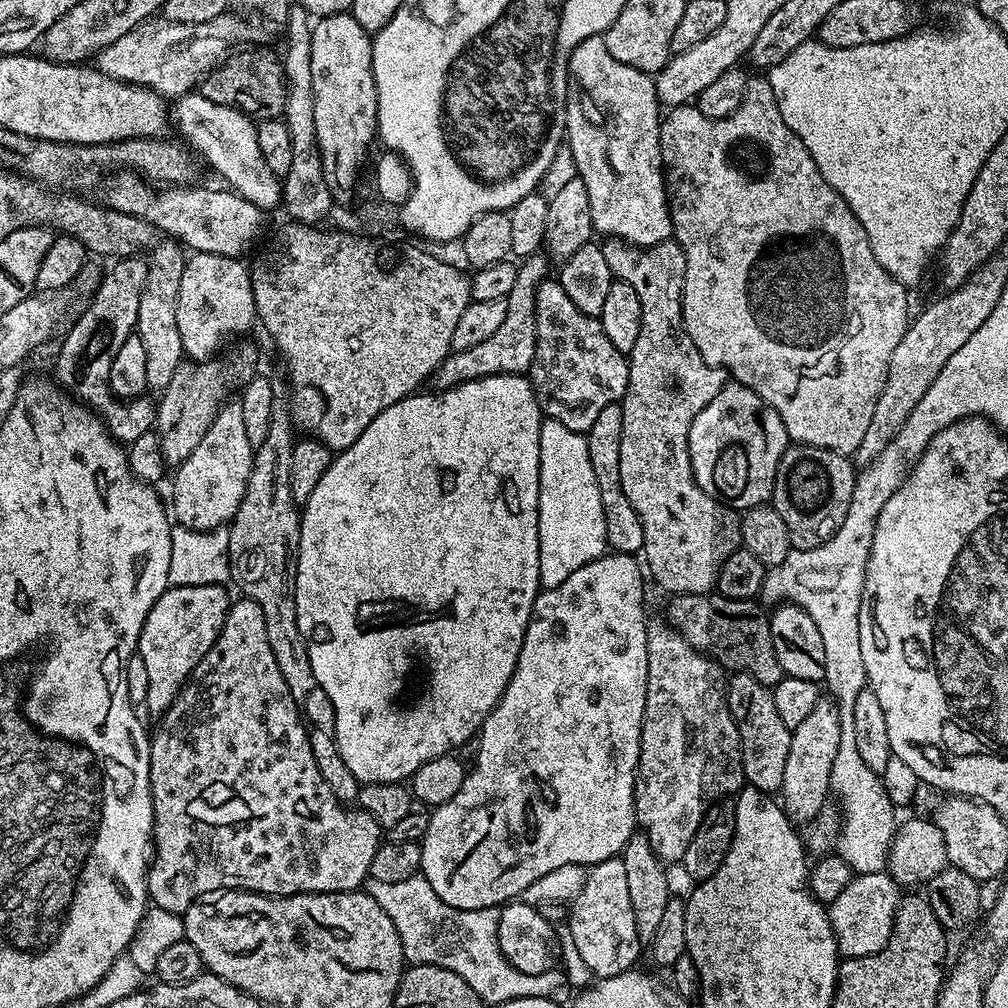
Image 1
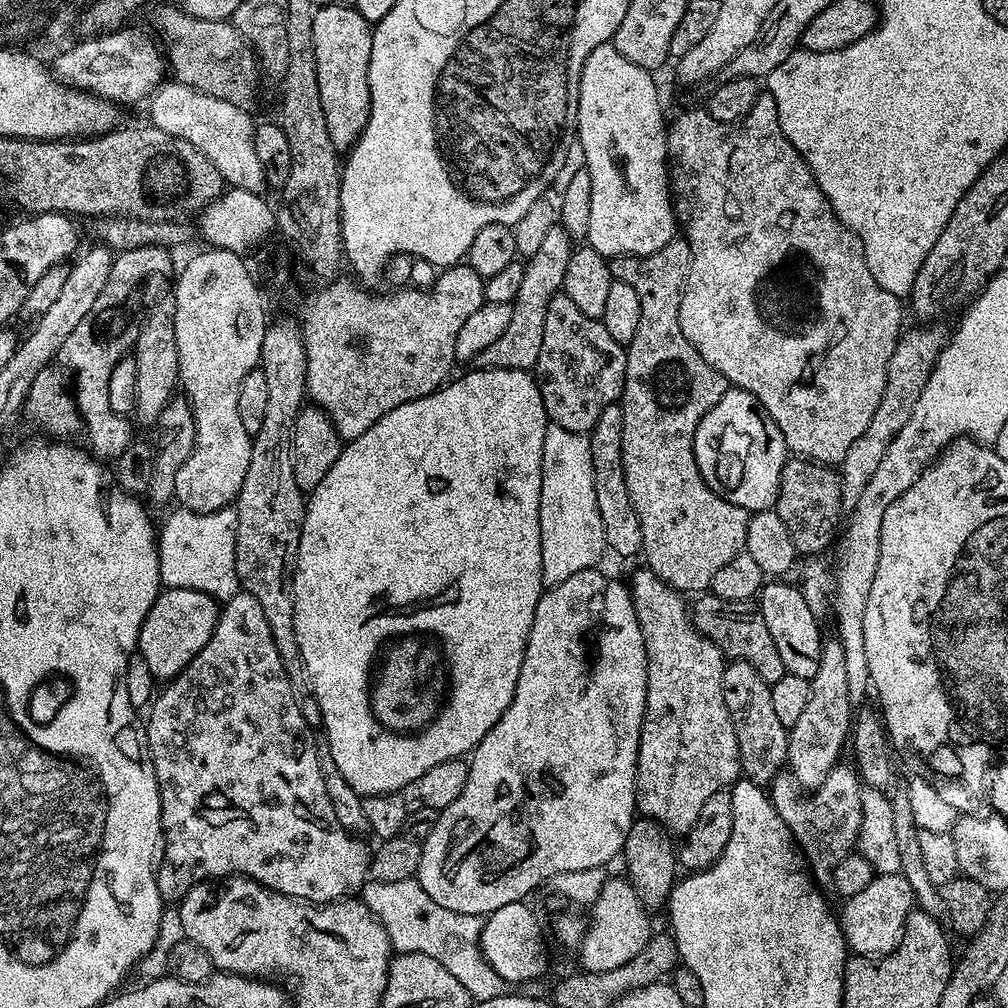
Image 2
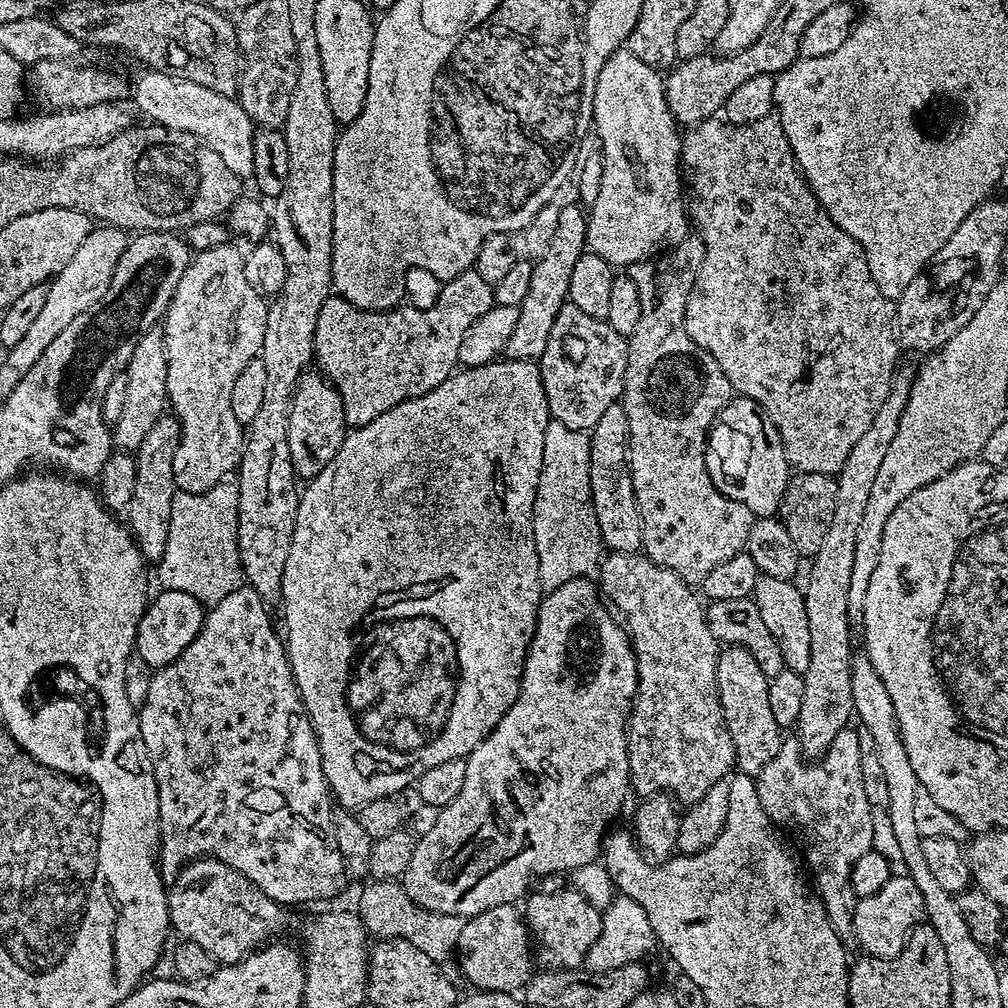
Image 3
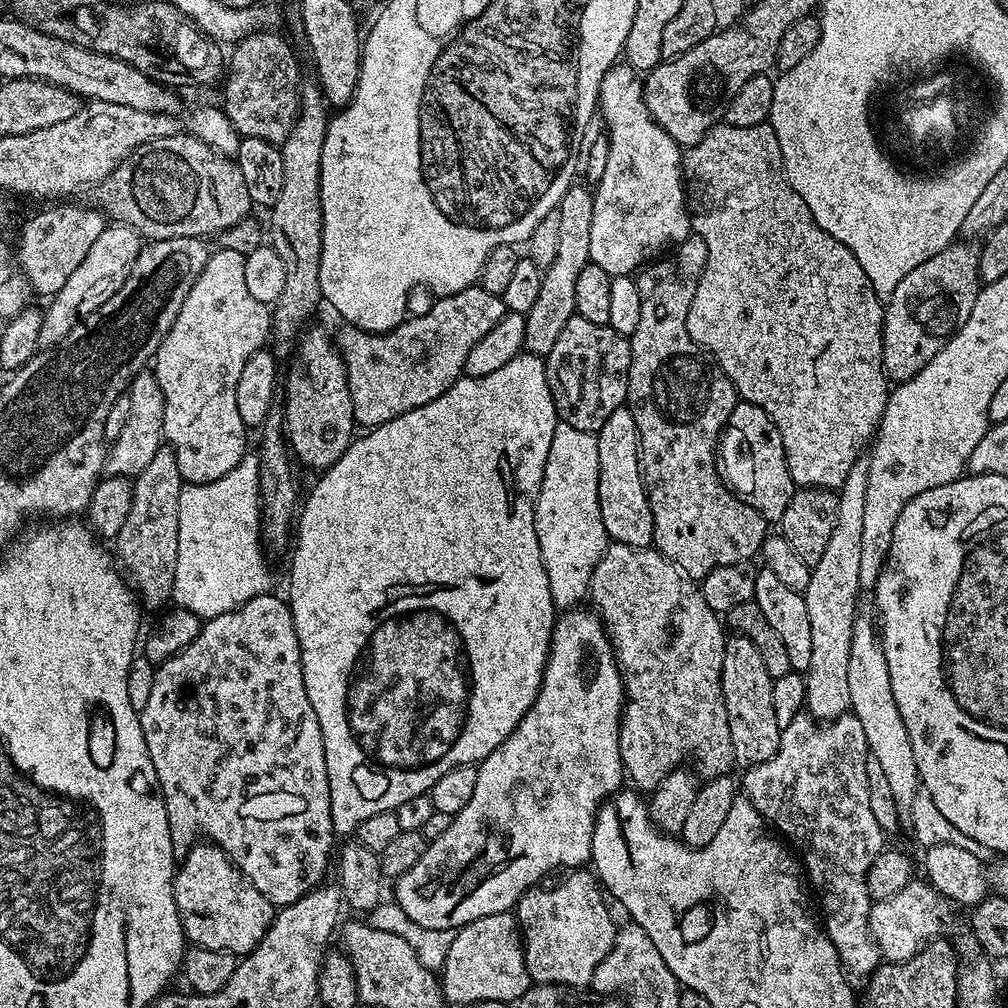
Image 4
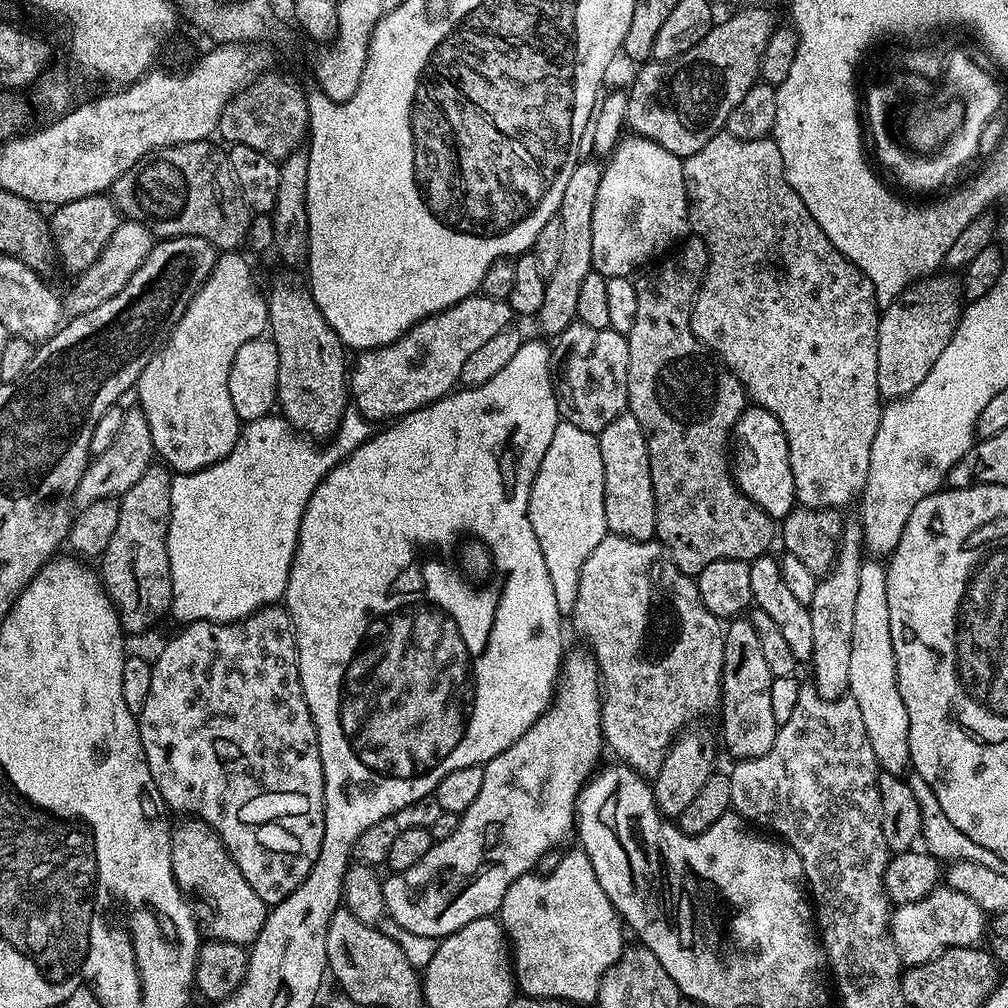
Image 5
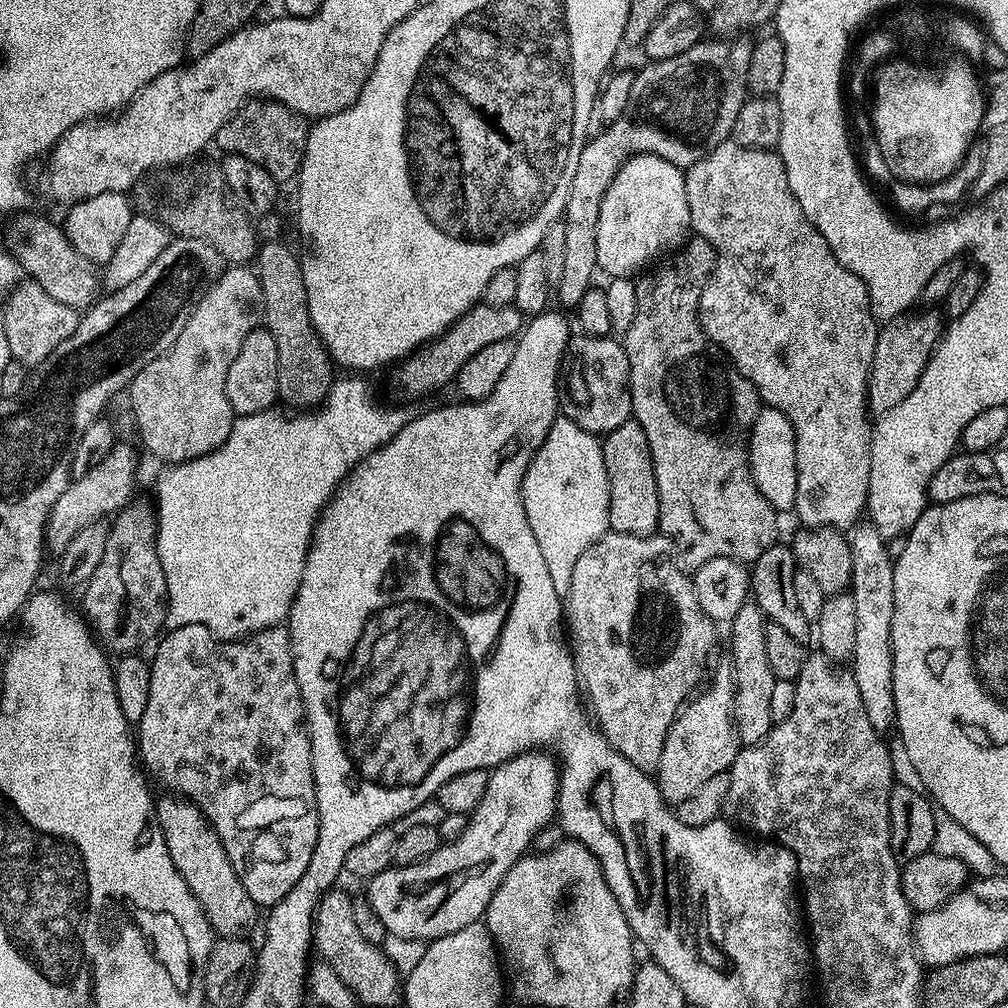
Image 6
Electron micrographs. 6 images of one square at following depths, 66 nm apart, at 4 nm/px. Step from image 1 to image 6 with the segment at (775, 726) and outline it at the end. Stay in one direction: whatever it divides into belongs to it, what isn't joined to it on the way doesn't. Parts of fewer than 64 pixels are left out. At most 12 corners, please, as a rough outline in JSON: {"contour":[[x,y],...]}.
{"contour":[[754,602],[732,628],[732,724],[741,745],[772,729],[775,674]]}

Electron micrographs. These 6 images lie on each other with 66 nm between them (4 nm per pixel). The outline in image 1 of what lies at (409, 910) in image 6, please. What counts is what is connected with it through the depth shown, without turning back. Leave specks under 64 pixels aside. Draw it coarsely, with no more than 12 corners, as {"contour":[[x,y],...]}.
{"contour":[[635,555],[537,596],[420,872],[500,908],[637,831]]}

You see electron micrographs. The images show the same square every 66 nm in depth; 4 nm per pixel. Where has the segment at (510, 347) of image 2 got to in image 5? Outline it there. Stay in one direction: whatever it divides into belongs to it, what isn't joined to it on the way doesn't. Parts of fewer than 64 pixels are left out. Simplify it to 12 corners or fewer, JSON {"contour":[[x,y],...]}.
{"contour":[[581,159],[562,193],[562,259],[538,317],[548,338],[574,323],[593,272],[601,165]]}

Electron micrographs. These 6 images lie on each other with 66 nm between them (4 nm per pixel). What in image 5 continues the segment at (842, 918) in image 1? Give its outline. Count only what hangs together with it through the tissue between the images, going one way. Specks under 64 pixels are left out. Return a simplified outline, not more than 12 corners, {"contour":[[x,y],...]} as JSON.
{"contour":[[938,886],[893,907],[888,931],[905,965],[986,936],[986,913]]}

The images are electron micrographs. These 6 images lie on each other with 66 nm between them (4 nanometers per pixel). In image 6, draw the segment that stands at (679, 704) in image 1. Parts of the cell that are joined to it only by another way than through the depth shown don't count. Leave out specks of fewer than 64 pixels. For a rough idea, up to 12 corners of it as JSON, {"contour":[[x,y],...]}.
{"contour":[[611,530],[562,612],[605,738],[655,773],[717,621],[663,534]]}

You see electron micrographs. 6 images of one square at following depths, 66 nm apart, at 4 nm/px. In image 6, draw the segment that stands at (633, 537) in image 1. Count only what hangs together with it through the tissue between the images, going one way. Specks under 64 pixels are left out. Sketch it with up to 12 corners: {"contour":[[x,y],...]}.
{"contour":[[634,418],[603,437],[609,529],[657,535],[658,486]]}

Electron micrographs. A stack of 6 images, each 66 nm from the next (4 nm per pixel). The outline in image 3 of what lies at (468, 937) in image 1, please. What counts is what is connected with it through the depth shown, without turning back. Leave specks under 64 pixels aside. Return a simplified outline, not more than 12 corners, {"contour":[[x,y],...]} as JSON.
{"contour":[[395,880],[360,896],[360,921],[435,964],[457,951],[464,920],[418,906]]}

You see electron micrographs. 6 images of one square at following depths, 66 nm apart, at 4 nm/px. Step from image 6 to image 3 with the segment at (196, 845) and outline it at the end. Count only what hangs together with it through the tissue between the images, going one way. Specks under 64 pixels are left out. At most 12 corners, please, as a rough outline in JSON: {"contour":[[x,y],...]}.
{"contour":[[221,860],[168,888],[177,937],[237,964],[284,928],[274,902]]}

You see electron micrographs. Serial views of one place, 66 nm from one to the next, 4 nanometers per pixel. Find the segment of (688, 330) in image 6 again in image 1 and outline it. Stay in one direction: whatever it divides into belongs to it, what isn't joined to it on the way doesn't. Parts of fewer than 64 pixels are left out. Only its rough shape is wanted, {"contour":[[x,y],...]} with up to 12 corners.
{"contour":[[671,238],[600,244],[634,286],[618,470],[642,560],[708,594],[740,516],[698,486],[690,426],[726,383],[684,329]]}

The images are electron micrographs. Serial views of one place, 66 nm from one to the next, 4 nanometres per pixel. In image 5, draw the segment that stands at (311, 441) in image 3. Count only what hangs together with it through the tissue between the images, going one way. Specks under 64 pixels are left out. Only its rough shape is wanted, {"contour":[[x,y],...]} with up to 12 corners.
{"contour":[[307,287],[266,296],[276,403],[331,438],[350,404],[350,360]]}

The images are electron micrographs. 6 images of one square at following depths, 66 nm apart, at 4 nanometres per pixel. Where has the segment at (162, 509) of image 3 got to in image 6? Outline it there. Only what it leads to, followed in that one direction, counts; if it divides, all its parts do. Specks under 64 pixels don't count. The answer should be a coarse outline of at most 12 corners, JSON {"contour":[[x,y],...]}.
{"contour":[[156,510],[115,513],[83,585],[95,635],[135,653],[161,635],[168,591]]}

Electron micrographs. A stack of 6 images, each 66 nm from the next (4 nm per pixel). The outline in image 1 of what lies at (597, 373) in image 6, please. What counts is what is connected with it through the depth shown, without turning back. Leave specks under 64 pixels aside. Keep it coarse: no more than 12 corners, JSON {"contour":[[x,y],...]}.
{"contour":[[559,279],[536,289],[526,375],[540,411],[587,434],[624,399],[628,357]]}

